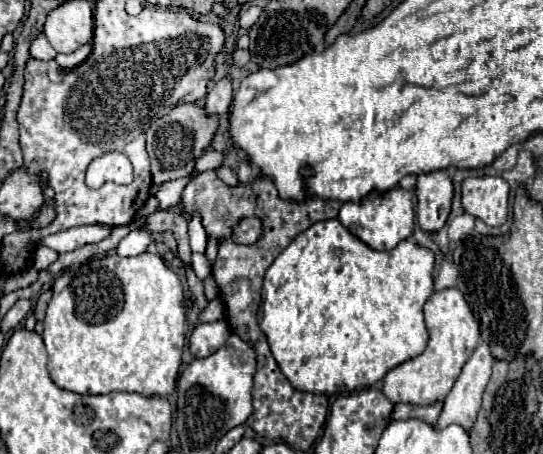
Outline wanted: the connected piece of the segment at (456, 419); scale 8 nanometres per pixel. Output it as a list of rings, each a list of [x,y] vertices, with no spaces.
[[[478,344],[474,354],[464,364],[454,388],[444,400],[444,410],[436,422],[436,428],[444,428],[450,424],[460,424],[466,430],[472,428],[476,412],[480,408],[482,392],[490,380],[492,364],[494,358],[488,350],[488,344]]]

